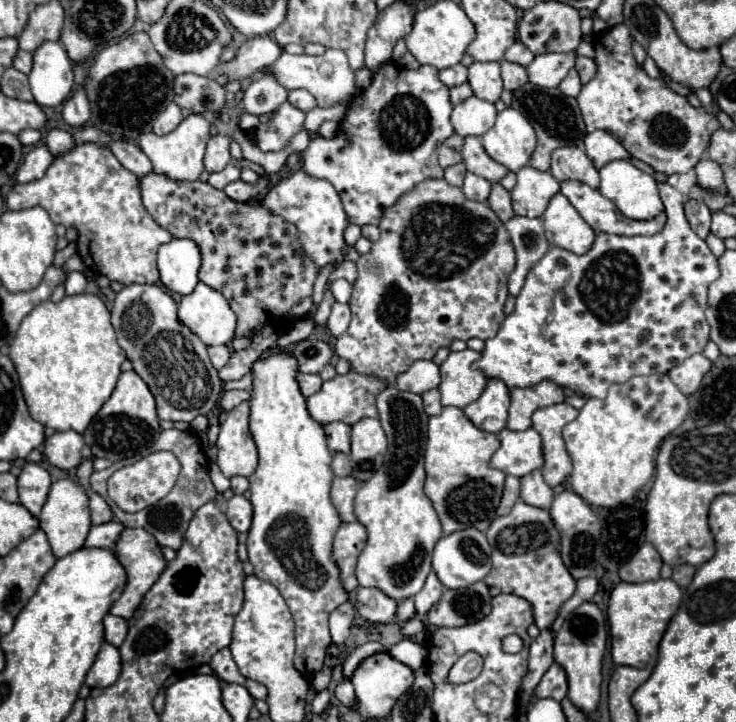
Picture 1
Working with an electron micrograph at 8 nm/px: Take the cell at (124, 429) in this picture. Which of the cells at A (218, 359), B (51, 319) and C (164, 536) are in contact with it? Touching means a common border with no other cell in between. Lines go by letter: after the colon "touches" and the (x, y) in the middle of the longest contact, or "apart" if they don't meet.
A: apart
B: touches (103, 404)
C: touches (155, 442)

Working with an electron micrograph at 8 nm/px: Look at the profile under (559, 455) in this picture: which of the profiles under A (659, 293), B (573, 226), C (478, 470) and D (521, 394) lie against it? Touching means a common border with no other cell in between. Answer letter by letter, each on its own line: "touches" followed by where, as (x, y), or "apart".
A: touches (566, 447)
B: apart
C: apart
D: touches (542, 407)

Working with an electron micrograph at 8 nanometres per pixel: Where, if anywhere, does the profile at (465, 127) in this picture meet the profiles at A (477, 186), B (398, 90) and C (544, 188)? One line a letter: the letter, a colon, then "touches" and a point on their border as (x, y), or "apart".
A: apart
B: touches (450, 120)
C: apart

